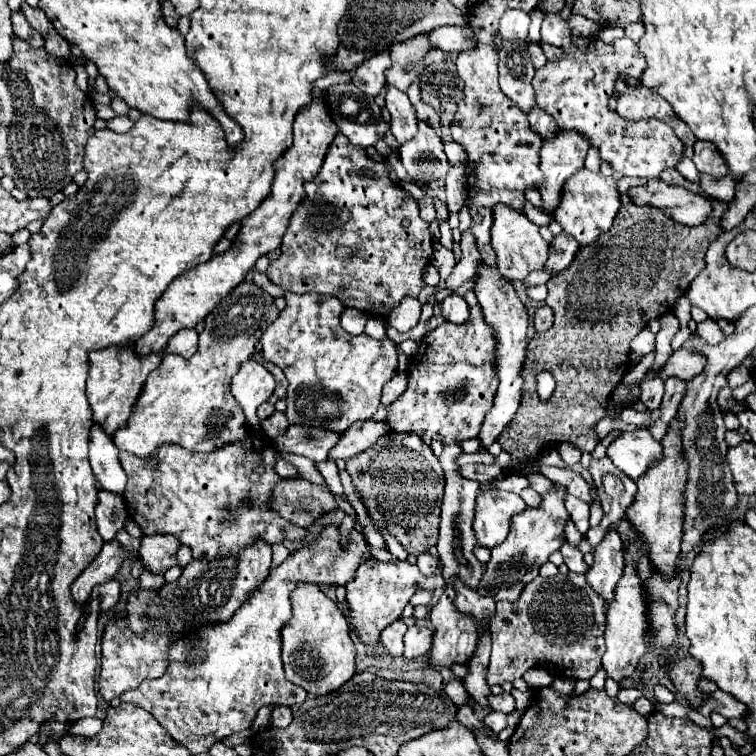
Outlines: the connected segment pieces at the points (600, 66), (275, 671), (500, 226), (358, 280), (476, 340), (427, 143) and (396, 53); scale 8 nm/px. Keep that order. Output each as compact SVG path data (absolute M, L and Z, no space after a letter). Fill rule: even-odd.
M570 8L544 16L542 40L552 46L562 46L566 54L560 60L560 66L552 68L552 76L548 72L550 68L546 68L546 80L554 82L544 82L544 68L536 70L532 84L538 96L538 106L558 122L558 128L578 130L580 134L584 134L590 146L600 152L600 158L608 162L620 176L640 178L644 182L658 180L662 170L680 162L684 144L678 140L676 134L668 136L668 144L664 144L664 134L654 134L654 150L636 150L650 146L650 142L646 140L646 134L650 136L650 132L644 132L644 128L618 118L618 114L608 108L608 102L614 94L620 76L642 76L646 58L640 54L640 48L630 38L620 38L614 44L606 44L598 38L584 38L572 34L568 26L570 16Z
M326 524L318 538L314 538L310 544L290 552L290 556L276 568L268 572L268 578L256 588L254 594L248 594L244 600L244 606L236 610L236 614L228 622L214 622L212 626L202 626L200 630L192 630L178 638L168 648L168 670L164 676L156 680L146 680L138 686L138 690L128 690L120 696L122 702L136 704L150 712L160 726L182 746L186 746L192 754L208 752L210 746L224 736L230 736L234 732L242 732L250 728L256 712L262 706L296 706L306 700L306 690L300 686L294 686L284 678L282 670L282 658L280 658L280 630L290 622L292 606L290 606L290 594L296 590L298 584L316 584L316 586L346 586L354 576L362 562L374 560L368 542L358 530L350 530L348 544L340 544L340 526Z
M504 204L492 210L492 218L492 248L498 256L498 270L506 280L524 280L528 272L544 268L548 260L548 242L540 236L534 222L530 222L522 212L516 212Z
M338 132L334 142L330 144L330 150L326 152L320 174L314 182L306 182L304 190L306 198L292 214L290 226L284 234L280 248L282 254L278 260L270 262L270 268L266 272L266 276L276 286L296 294L306 294L306 290L314 290L318 294L338 296L344 306L360 306L362 312L384 318L390 314L392 308L400 304L402 296L418 296L418 292L424 288L424 268L430 264L434 252L434 236L428 230L430 224L420 218L418 200L400 186L396 186L388 178L386 168L366 154L366 148L352 146L348 138ZM364 168L370 168L374 172L374 178L362 176ZM404 220L410 220L410 224L402 226Z
M468 290L464 300L470 306L470 318L466 324L442 324L420 340L406 370L408 388L388 406L388 416L384 420L394 432L414 432L426 444L436 440L442 444L462 442L478 436L480 422L490 410L498 386L494 372L496 342L492 330L484 322L474 292Z
M420 122L416 136L400 148L400 158L414 180L444 180L448 174L448 158L442 150L440 138L426 122Z
M418 34L414 38L408 38L396 46L392 46L392 68L386 74L386 84L396 86L398 90L406 92L410 82L414 80L418 68L422 66L424 54L432 46L428 44L428 34Z

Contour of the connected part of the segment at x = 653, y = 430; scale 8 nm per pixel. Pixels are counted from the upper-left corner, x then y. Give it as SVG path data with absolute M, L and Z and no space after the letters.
M656 410L652 413L652 419L654 420L652 425L649 428L650 433L652 434L652 436L657 440L657 441L661 441L661 439L663 438L663 436L666 434L668 425L664 422L662 422L662 420L660 420L659 416L656 416L656 414L658 413L659 410Z

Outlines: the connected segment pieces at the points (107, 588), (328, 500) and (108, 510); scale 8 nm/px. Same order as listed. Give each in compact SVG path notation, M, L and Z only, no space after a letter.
M108 580L100 586L94 586L92 594L90 594L90 600L98 600L98 598L100 598L100 614L106 614L106 612L114 610L118 600L120 600L118 580Z
M302 478L280 480L270 500L270 510L300 528L308 528L320 514L334 508L336 502L328 488L310 484Z
M108 490L98 492L98 506L96 506L96 522L100 536L108 542L114 540L114 534L124 526L128 518L128 510L124 498L112 494Z

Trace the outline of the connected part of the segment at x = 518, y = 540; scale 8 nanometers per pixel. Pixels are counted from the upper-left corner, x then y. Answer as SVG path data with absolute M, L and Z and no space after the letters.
M554 484L548 494L542 496L542 504L538 508L526 508L524 512L512 516L512 526L508 538L492 548L492 558L486 564L486 572L482 578L482 592L490 594L494 600L516 600L522 588L538 576L542 564L548 562L548 556L562 546L566 540L564 528L570 520L568 510L564 508L566 490L560 484Z

